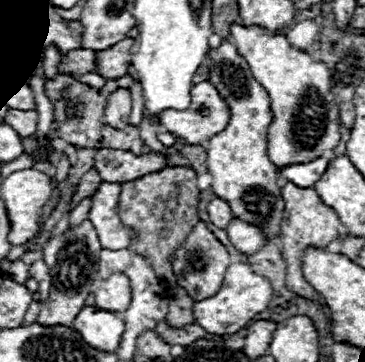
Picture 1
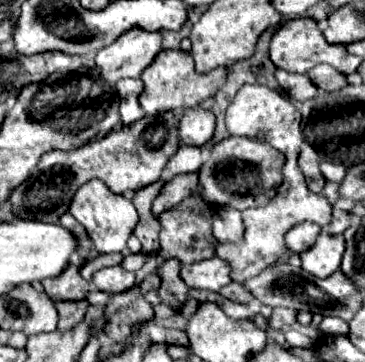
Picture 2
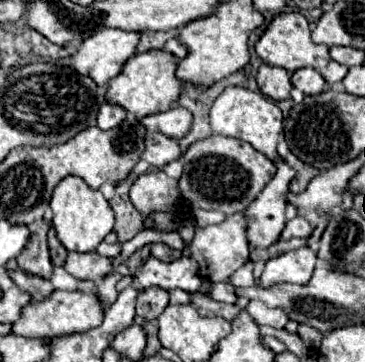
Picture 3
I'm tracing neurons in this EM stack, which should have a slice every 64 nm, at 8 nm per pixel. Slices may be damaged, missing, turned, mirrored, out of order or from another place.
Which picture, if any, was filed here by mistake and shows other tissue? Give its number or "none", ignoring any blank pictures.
none

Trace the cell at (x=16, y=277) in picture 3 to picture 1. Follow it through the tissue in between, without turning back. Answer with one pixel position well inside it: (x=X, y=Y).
(x=80, y=61)

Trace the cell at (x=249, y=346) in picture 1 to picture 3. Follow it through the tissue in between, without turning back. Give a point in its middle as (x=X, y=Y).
(x=273, y=81)

